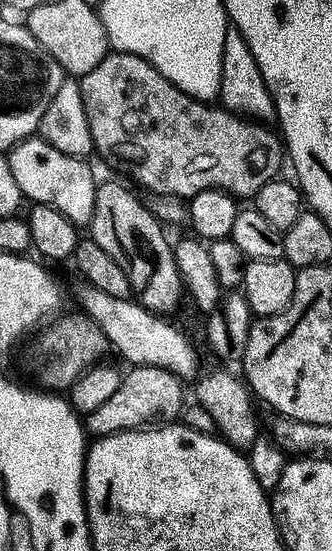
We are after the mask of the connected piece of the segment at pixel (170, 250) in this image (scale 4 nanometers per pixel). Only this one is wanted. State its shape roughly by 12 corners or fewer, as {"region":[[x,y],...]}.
{"region":[[124,184],[88,226],[137,302],[170,317],[184,286],[164,223]]}

